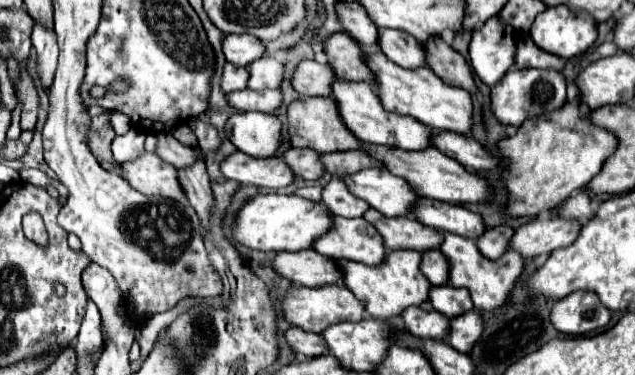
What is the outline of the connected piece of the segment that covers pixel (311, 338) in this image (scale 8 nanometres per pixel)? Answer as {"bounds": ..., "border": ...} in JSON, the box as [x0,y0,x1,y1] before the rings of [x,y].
{"bounds":[285,327,327,357],"border":[[[291,327],[291,329],[285,333],[285,339],[287,339],[287,343],[289,343],[299,355],[319,357],[319,355],[325,355],[325,353],[327,353],[325,339],[323,339],[319,333],[309,333],[309,331],[301,331],[299,327]]]}

